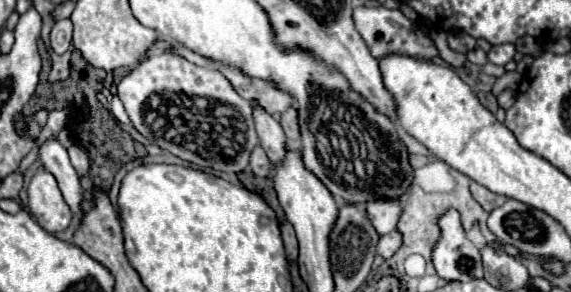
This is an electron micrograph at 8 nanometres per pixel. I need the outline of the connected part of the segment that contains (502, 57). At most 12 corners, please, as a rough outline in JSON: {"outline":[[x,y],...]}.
{"outline":[[492,45],[488,61],[506,65],[516,53],[514,45]]}

